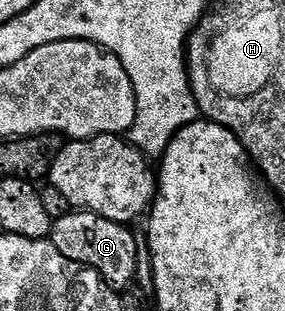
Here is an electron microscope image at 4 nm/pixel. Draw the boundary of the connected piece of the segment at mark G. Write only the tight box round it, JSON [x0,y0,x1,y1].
[51,210,139,290]

